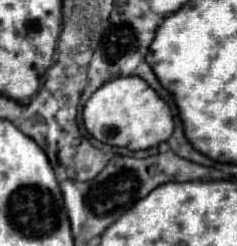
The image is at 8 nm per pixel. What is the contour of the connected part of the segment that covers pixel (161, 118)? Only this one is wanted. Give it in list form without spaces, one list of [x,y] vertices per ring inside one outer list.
[[[115,77],[99,87],[83,107],[85,129],[103,143],[115,147],[149,149],[167,141],[173,133],[173,115],[169,105],[141,77]]]

